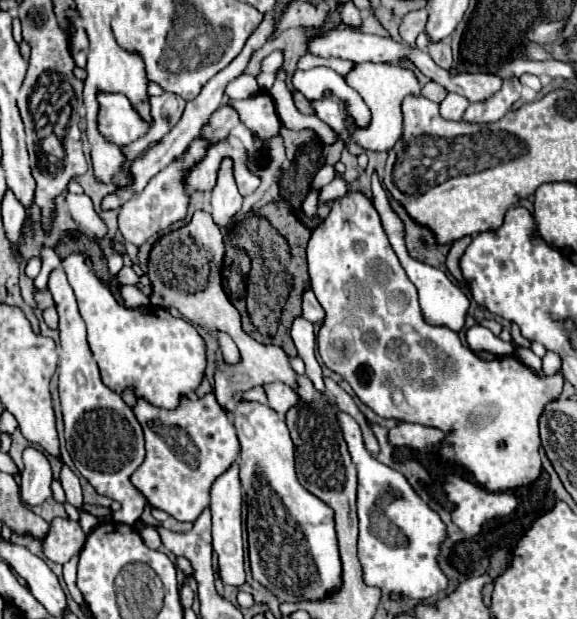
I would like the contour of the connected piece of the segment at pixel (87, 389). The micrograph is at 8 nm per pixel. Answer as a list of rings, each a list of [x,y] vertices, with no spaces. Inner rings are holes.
[[[55,268],[49,274],[49,292],[55,300],[59,314],[59,332],[61,332],[61,356],[59,356],[59,398],[65,420],[65,440],[67,452],[89,484],[111,500],[121,502],[121,510],[113,512],[113,522],[133,526],[141,516],[147,500],[143,494],[131,486],[131,472],[143,462],[143,430],[133,414],[133,410],[121,400],[117,392],[107,388],[99,376],[97,362],[85,340],[85,322],[77,310],[75,294],[67,282],[67,276],[61,268]]]

